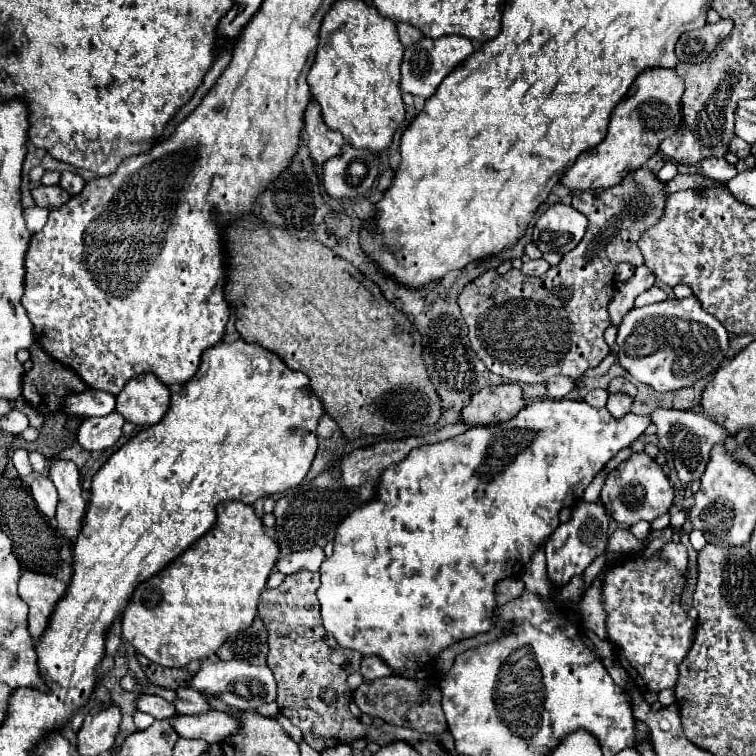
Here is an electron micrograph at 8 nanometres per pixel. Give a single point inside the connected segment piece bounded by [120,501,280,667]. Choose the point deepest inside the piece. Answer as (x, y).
(185, 612)

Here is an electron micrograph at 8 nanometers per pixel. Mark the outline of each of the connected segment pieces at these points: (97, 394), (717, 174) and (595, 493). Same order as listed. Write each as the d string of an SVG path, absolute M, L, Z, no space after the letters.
M86 389L84 393L66 397L64 413L74 413L82 417L96 417L96 415L108 415L116 407L116 397L106 391Z
M710 157L700 163L700 175L714 179L714 181L720 181L720 183L728 183L732 177L736 177L736 173L738 173L736 167L730 165L726 159Z
M602 470L594 479L592 483L587 487L583 496L581 497L582 500L586 502L595 502L600 498L601 489L603 487L604 481L606 480L608 473Z

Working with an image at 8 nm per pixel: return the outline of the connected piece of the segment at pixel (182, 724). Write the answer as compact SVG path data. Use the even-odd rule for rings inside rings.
M206 711L198 715L176 715L172 719L172 727L180 737L188 739L202 739L208 745L220 743L228 733L236 731L240 721L230 719L226 713L220 711Z

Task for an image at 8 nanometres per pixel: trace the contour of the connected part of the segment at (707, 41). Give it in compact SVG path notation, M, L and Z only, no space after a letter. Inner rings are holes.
M720 19L718 23L706 23L702 29L684 33L676 43L676 55L682 63L700 63L708 57L716 45L732 31L730 19Z

